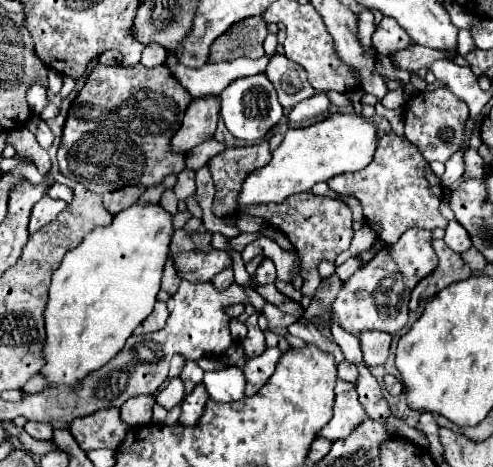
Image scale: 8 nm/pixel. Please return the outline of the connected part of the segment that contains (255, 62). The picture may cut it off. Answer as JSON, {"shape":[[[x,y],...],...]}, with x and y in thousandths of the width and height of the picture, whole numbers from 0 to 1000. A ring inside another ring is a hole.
{"shape":[[[477,126],[477,131],[452,131],[452,135],[428,135],[412,139],[408,148],[383,148],[375,139],[339,139],[343,156],[383,195],[391,208],[412,203],[448,203],[448,195],[485,165],[505,165],[517,156],[533,156],[546,126]]]}

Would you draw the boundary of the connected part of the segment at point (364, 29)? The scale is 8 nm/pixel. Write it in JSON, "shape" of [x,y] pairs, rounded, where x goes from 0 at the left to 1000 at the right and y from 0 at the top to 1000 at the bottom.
{"shape":[[[736,24],[728,28],[728,66],[724,66],[724,84],[732,88],[736,105],[757,105],[753,96],[753,75],[761,66],[761,49],[757,49],[757,28],[753,24]]]}

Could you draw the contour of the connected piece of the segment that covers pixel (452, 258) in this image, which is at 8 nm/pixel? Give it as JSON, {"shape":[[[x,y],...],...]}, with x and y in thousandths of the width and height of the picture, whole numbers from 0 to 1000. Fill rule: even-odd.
{"shape":[[[882,512],[878,533],[890,550],[890,572],[874,589],[866,589],[858,602],[850,602],[846,615],[838,619],[834,645],[830,645],[834,666],[842,666],[858,645],[878,636],[882,627],[890,627],[899,615],[955,593],[951,567],[943,567],[939,555],[927,542],[919,546],[919,537],[903,525],[899,512]]]}

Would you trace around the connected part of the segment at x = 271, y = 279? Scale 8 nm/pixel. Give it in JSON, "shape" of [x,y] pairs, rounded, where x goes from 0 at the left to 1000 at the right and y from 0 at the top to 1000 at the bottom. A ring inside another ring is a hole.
{"shape":[[[533,555],[513,589],[513,597],[521,602],[521,610],[542,610],[542,606],[558,606],[562,589],[558,589],[558,567],[550,555]]]}

